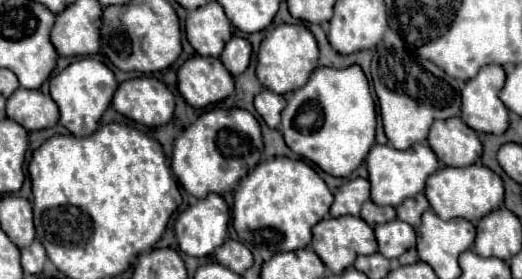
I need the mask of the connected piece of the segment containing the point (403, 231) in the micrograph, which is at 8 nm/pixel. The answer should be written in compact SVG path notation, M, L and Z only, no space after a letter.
M393 220L387 224L377 224L375 226L375 238L379 246L379 254L385 256L387 260L399 258L405 250L415 246L415 230L413 226Z

